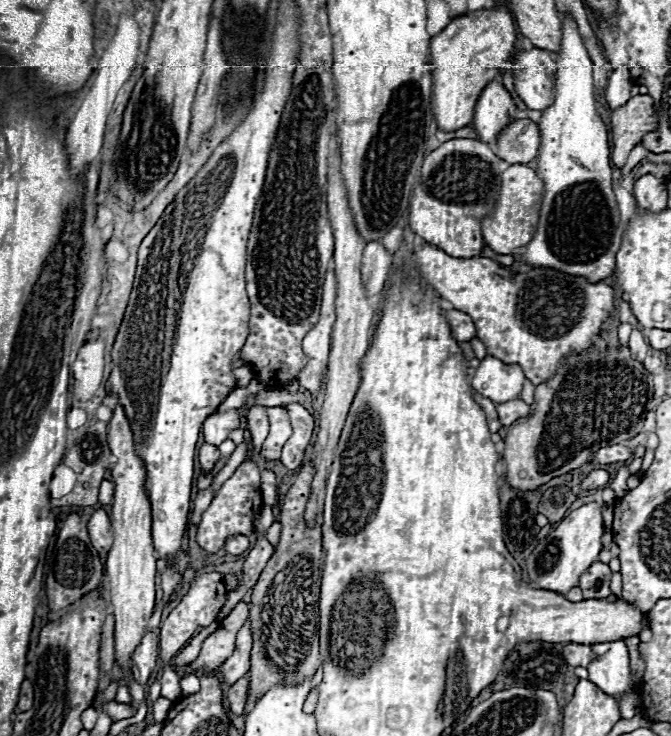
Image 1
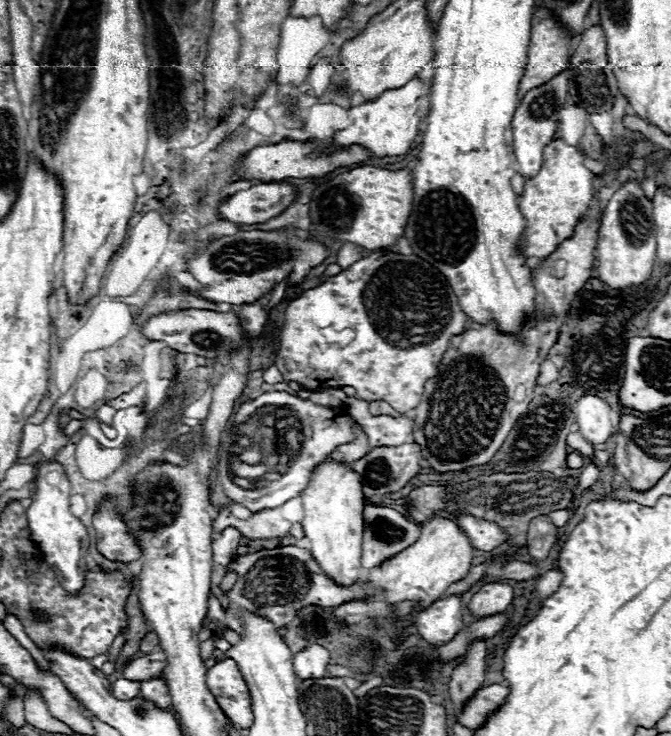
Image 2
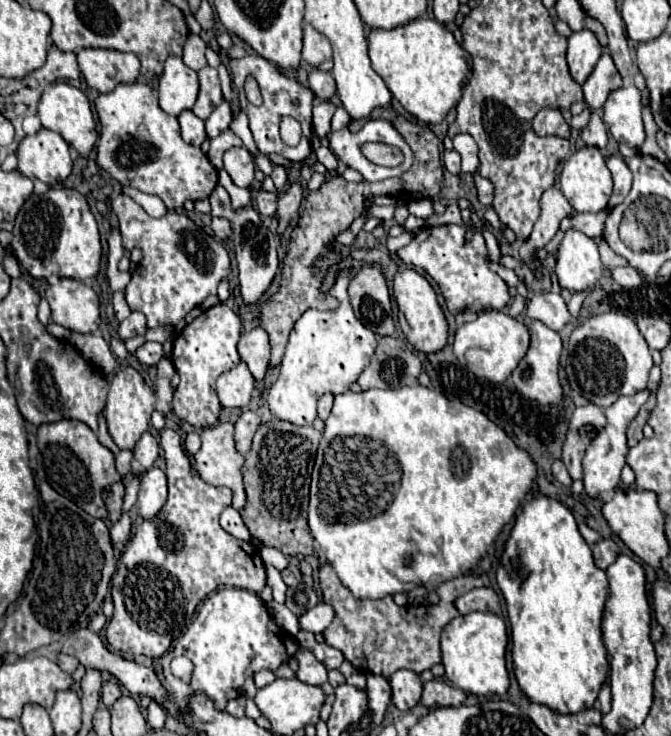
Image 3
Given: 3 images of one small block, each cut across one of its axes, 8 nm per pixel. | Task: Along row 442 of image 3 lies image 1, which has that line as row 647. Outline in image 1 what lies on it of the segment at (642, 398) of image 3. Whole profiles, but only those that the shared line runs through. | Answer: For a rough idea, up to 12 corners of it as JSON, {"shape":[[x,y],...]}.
{"shape":[[624,640],[592,644],[588,680],[620,698],[632,688]]}

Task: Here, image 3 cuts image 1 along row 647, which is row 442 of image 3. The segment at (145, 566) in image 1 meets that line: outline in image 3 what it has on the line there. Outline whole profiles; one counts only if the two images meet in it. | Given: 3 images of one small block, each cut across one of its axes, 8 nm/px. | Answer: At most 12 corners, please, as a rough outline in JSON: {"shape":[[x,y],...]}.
{"shape":[[134,368],[114,376],[104,416],[120,450],[132,450],[154,410],[172,410]]}

